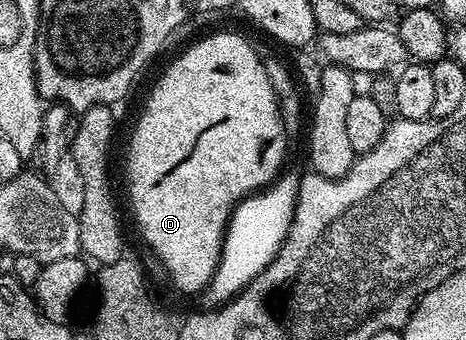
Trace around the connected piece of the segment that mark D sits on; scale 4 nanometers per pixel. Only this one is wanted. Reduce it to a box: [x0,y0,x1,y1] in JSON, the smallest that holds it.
[125,34,287,295]

